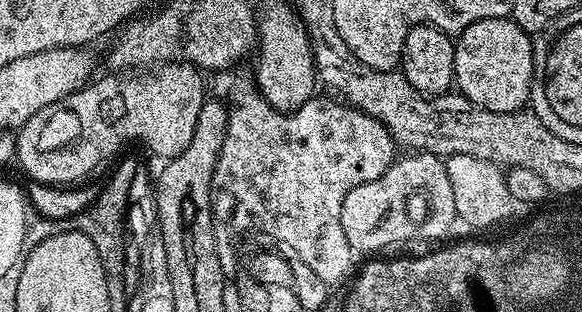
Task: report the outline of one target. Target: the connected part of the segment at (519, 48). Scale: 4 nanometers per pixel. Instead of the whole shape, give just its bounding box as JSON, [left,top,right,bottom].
[454,17,535,112]

